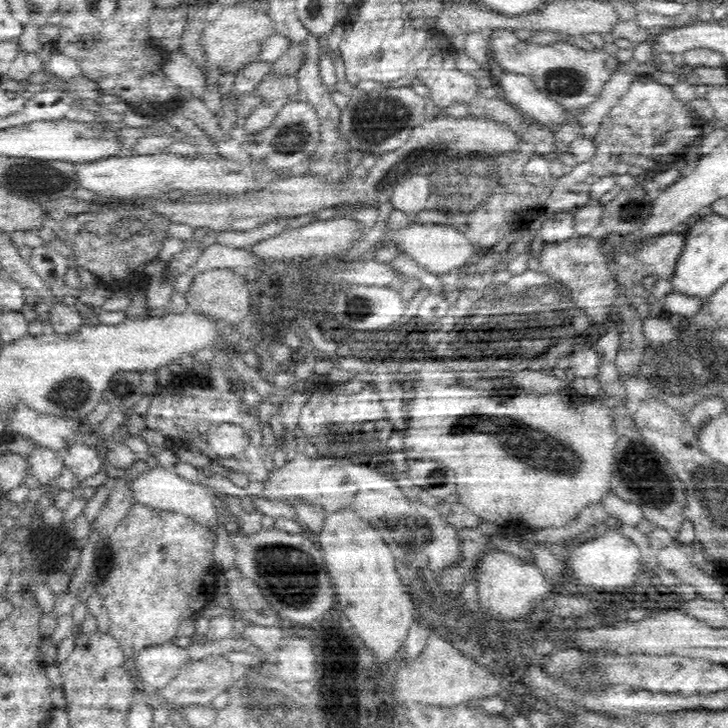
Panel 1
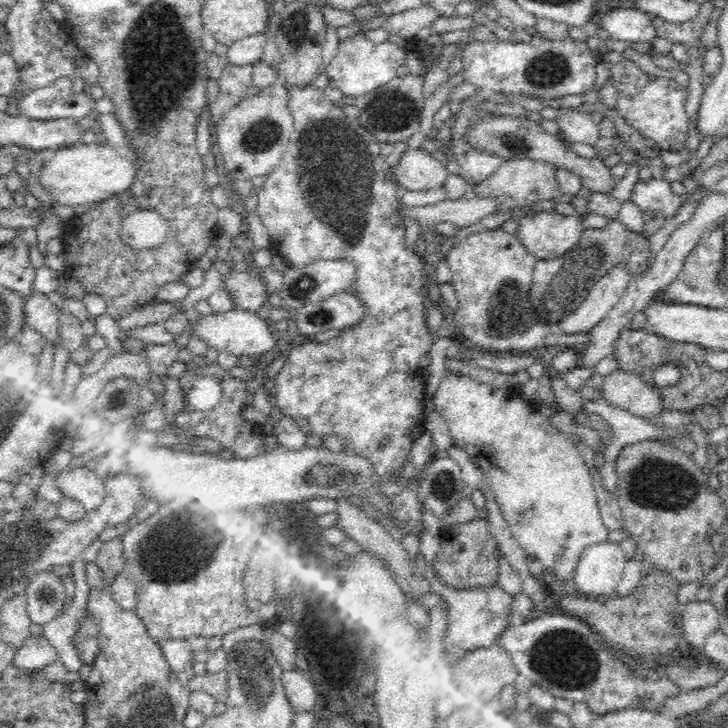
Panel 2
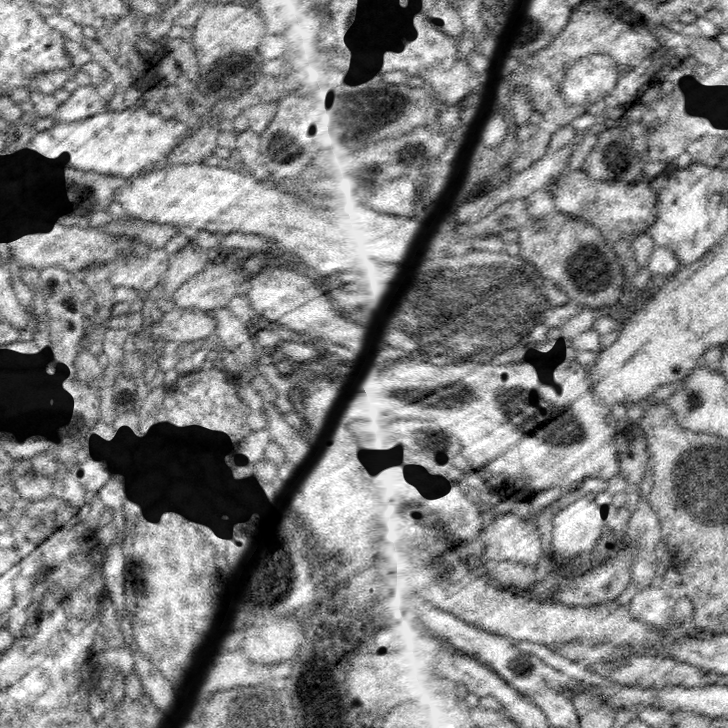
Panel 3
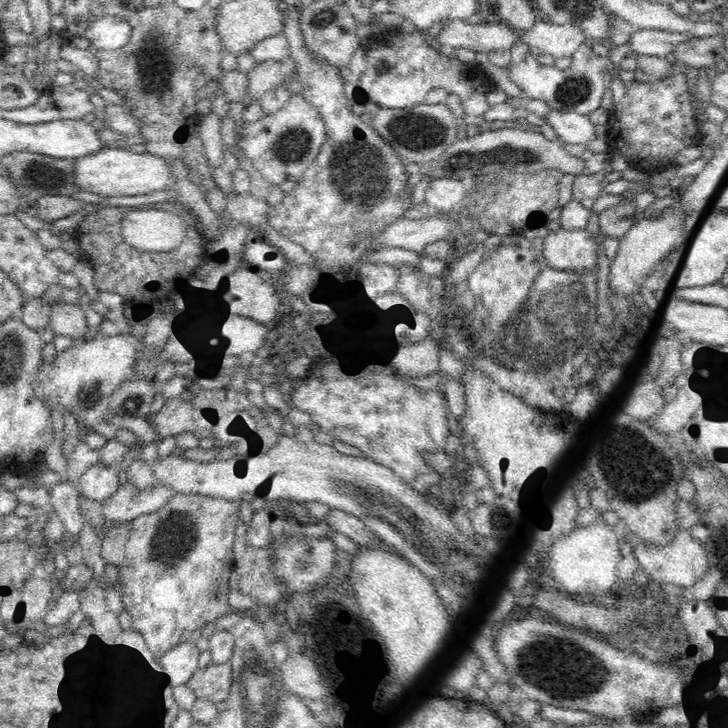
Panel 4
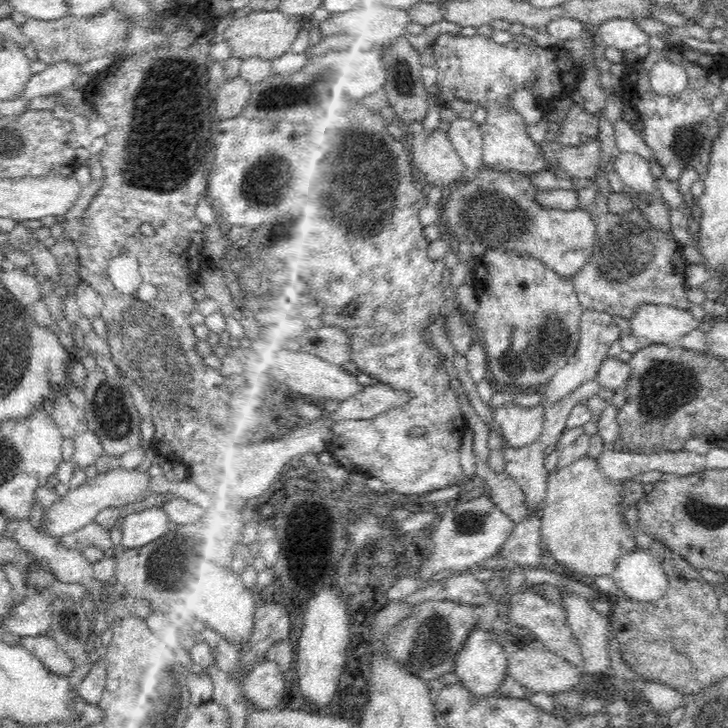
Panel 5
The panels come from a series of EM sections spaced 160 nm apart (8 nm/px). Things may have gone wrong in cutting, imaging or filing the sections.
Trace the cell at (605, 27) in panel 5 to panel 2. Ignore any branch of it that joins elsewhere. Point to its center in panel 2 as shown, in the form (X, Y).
(629, 24)

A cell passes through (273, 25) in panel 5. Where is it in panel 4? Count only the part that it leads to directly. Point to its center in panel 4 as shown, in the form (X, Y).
(243, 22)

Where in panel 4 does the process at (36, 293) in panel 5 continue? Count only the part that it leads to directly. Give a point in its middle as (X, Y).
(71, 320)

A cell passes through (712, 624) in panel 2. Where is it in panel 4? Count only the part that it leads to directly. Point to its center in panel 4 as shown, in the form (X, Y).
(698, 620)

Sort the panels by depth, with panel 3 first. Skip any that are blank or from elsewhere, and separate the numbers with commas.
3, 1, 4, 2, 5

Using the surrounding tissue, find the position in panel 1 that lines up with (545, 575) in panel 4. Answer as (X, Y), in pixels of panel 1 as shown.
(572, 585)

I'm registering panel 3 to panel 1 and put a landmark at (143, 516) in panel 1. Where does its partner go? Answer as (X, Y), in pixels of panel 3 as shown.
(163, 529)

